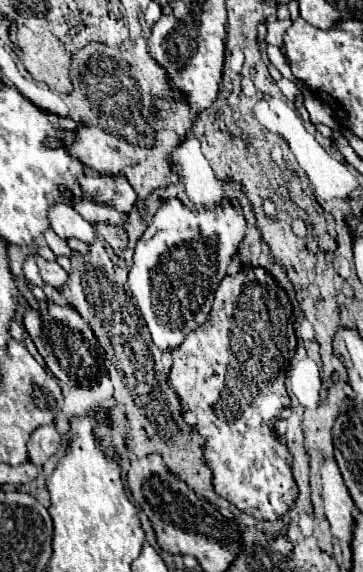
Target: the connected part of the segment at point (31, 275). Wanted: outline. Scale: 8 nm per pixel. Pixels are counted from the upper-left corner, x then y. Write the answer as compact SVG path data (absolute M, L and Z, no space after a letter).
M30 255L30 257L26 259L26 263L24 263L24 275L26 275L26 281L28 281L30 285L38 285L38 287L44 285L44 281L42 281L42 277L40 277L40 273L38 273L38 267L36 267L36 261L34 261L32 255Z

